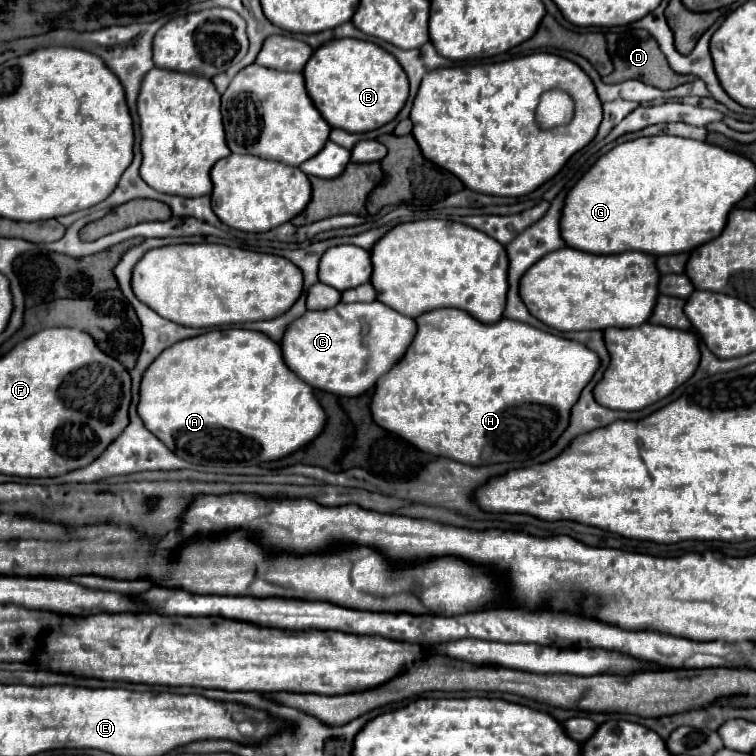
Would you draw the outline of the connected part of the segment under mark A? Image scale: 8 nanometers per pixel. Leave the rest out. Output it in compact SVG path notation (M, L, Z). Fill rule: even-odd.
M236 327L164 349L142 377L136 409L146 429L172 453L216 467L282 459L314 441L326 423L312 387L284 365L280 345L264 333Z

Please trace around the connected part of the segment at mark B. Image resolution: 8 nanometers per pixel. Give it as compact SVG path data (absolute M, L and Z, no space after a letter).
M332 39L318 47L304 67L304 81L314 107L328 125L350 133L386 125L408 99L408 77L400 63L382 47L360 39Z

